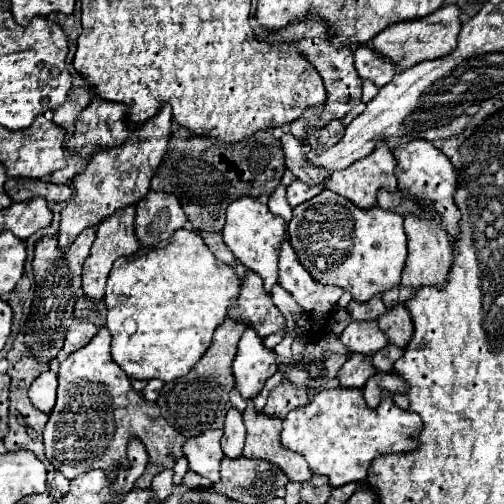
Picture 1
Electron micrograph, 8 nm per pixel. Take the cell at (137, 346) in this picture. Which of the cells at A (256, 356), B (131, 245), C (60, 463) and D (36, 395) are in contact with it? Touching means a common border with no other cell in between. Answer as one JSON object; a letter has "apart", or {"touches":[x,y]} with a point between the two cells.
{"A":"apart","B":{"touches":[111,268]},"C":{"touches":[111,354]},"D":"apart"}

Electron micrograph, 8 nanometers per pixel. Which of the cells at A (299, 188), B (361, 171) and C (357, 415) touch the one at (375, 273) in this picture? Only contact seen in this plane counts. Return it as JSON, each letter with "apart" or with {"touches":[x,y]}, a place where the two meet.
{"A":{"touches":[309,199]},"B":{"touches":[349,199]},"C":"apart"}

